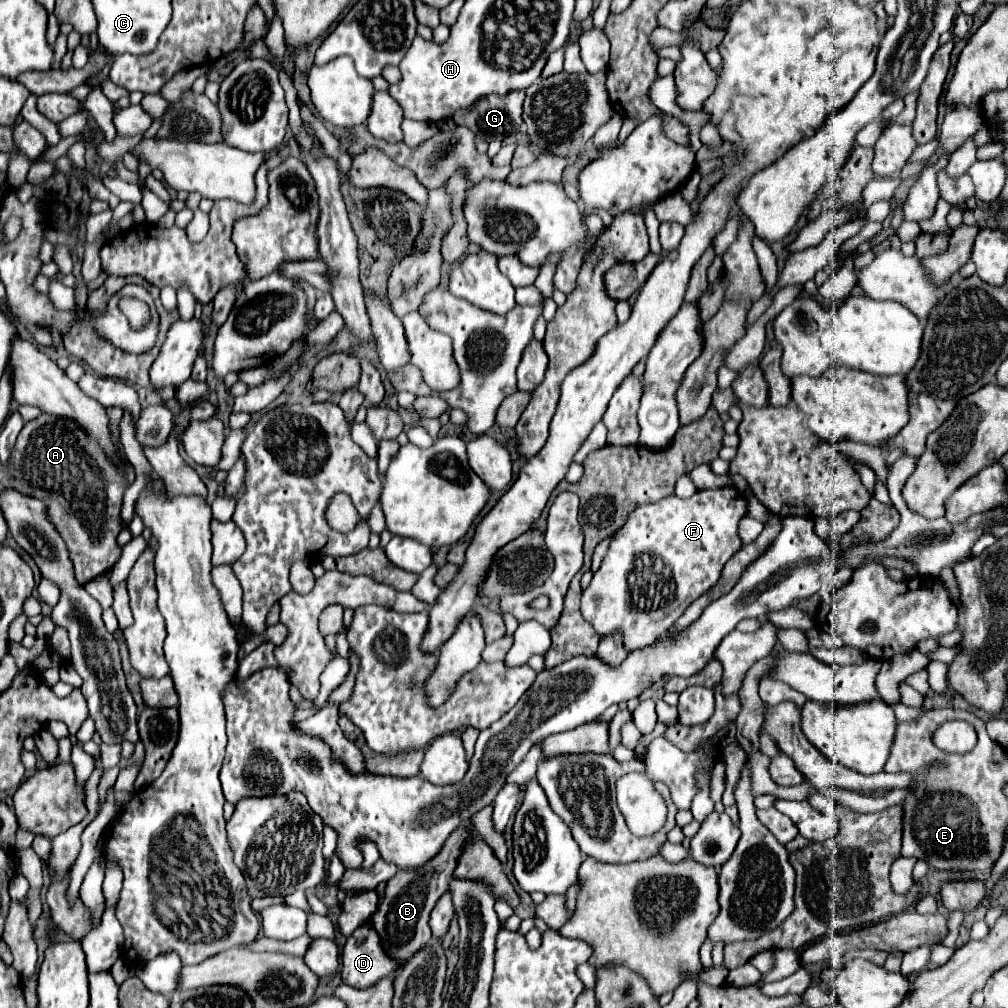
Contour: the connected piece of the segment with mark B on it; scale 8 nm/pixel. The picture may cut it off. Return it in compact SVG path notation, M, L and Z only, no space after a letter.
M460 825L452 831L452 837L444 843L444 849L424 865L424 869L418 869L418 873L398 873L388 879L386 885L386 897L382 905L378 907L374 915L374 929L382 937L382 945L390 957L396 959L410 959L422 945L426 945L432 937L430 931L430 913L436 905L436 901L442 897L444 891L448 891L448 877L452 877L456 869L456 857L460 857L460 849L464 849L464 841L468 841L468 827Z

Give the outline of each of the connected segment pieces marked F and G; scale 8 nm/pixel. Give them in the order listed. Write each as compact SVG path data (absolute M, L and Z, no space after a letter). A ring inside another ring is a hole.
M734 487L702 489L690 499L678 499L676 495L670 495L658 503L636 507L626 525L614 535L614 541L590 585L582 591L584 619L600 637L608 637L608 633L620 633L628 653L632 649L644 649L644 645L652 645L652 641L658 641L694 599L716 585L730 555L742 547L738 537L738 521L744 515L746 499Z
M512 91L506 95L486 95L476 105L462 109L454 115L458 125L466 125L478 139L506 139L522 125L522 101L524 91Z

